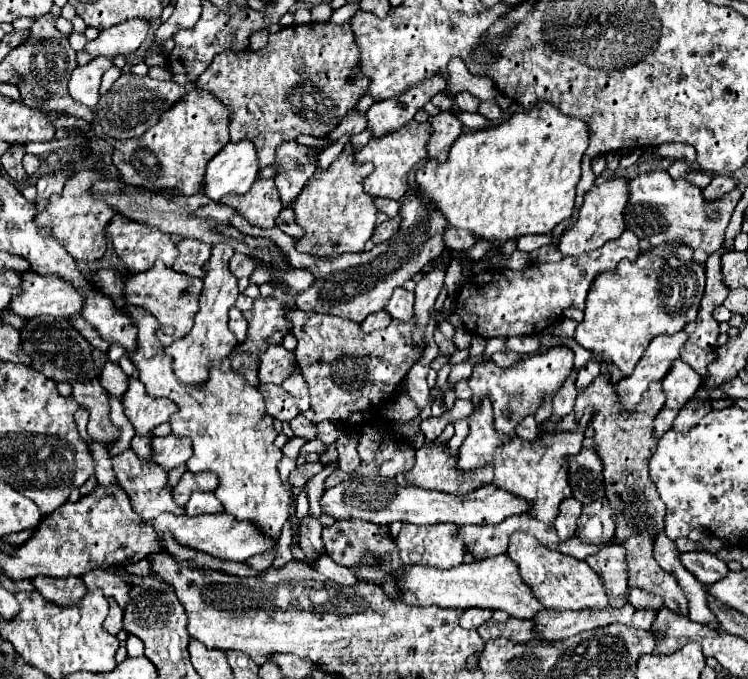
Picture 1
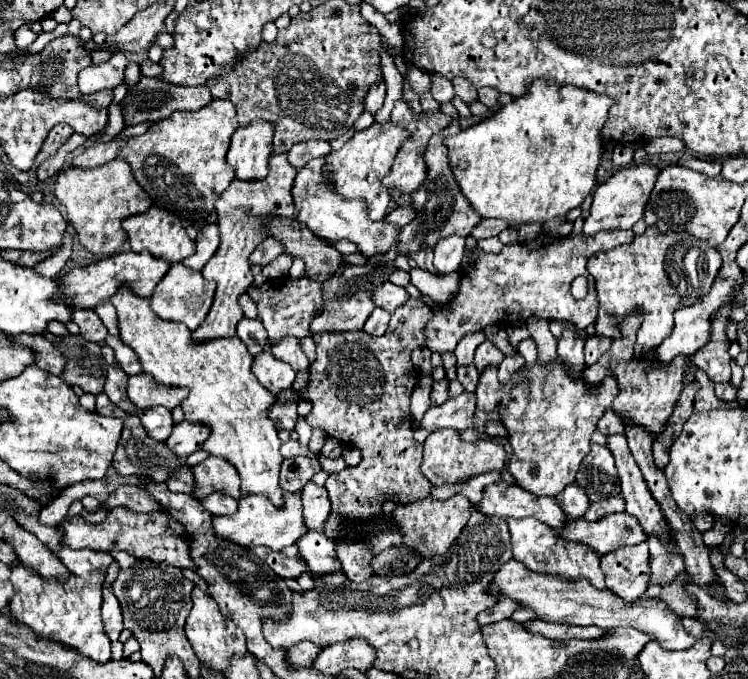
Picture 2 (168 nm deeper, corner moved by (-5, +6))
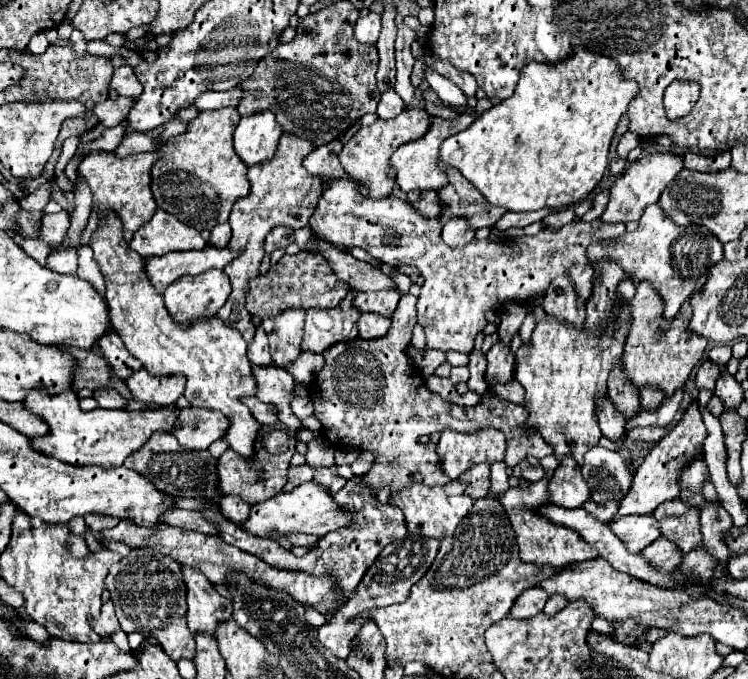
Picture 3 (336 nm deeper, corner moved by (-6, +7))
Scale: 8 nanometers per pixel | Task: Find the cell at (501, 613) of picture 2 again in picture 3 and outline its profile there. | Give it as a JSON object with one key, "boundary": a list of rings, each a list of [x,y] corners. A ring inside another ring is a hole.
{"boundary":[[[535,586],[535,588],[527,588],[527,590],[515,600],[509,616],[521,618],[521,620],[523,620],[523,618],[531,618],[531,616],[535,616],[535,614],[539,614],[539,612],[543,610],[547,598],[549,598],[549,596],[545,594],[545,590],[537,590],[537,586]]]}

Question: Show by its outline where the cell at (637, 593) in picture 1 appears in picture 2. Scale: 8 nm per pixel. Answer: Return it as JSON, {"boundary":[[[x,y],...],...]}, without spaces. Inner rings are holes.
{"boundary":[[[652,535],[648,543],[650,543],[650,567],[652,567],[650,585],[656,585],[656,583],[666,585],[680,571],[684,571],[684,557],[680,555],[680,551],[676,551],[674,539],[672,539],[672,551],[664,551],[656,535]]]}

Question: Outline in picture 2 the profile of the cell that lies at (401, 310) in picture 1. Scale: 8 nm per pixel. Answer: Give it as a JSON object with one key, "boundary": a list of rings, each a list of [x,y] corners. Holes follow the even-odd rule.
{"boundary":[[[390,281],[382,283],[374,293],[372,293],[372,301],[376,303],[376,307],[386,309],[388,313],[394,313],[396,307],[400,307],[404,303],[404,299],[408,299],[410,295],[406,293],[404,287],[392,285]]]}

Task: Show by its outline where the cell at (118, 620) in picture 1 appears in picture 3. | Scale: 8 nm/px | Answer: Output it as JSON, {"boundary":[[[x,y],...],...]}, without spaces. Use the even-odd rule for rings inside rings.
{"boundary":[[[111,600],[103,602],[103,608],[101,608],[99,618],[93,620],[93,628],[97,628],[97,634],[101,634],[103,638],[109,638],[111,634],[115,634],[121,628],[119,622],[117,622],[117,616],[115,616],[113,602]]]}

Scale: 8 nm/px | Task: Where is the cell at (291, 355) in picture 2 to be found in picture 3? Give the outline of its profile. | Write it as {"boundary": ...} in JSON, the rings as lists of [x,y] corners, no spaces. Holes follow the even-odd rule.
{"boundary":[[[285,310],[277,318],[265,318],[261,324],[269,336],[271,358],[275,366],[289,366],[301,354],[305,310]]]}

